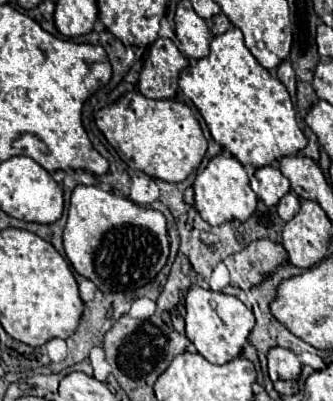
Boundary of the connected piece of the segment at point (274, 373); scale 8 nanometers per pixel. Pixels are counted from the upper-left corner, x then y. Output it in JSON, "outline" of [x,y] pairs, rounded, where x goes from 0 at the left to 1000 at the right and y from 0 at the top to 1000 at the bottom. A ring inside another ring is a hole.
{"outline":[[[820,865],[802,880],[802,900],[808,900],[808,940],[814,940],[814,950],[898,945],[898,935],[904,935],[904,905],[898,905],[892,885],[880,875],[868,875],[868,870]]]}

